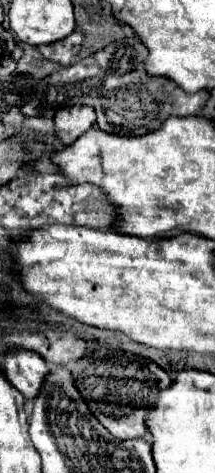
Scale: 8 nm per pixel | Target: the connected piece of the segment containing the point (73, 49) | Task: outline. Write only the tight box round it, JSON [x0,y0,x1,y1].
[37,28,85,66]

